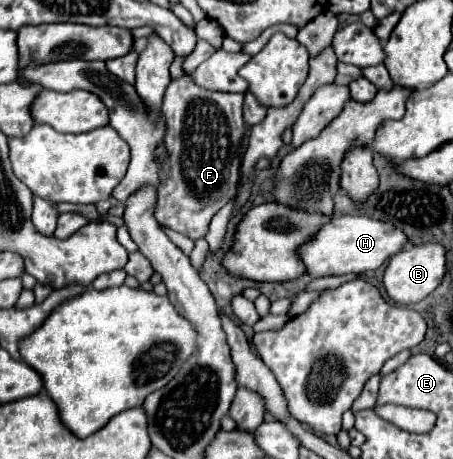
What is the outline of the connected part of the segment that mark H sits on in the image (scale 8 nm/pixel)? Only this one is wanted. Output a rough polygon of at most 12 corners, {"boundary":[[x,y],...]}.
{"boundary":[[336,213],[296,249],[306,275],[374,271],[406,245],[386,221]]}

